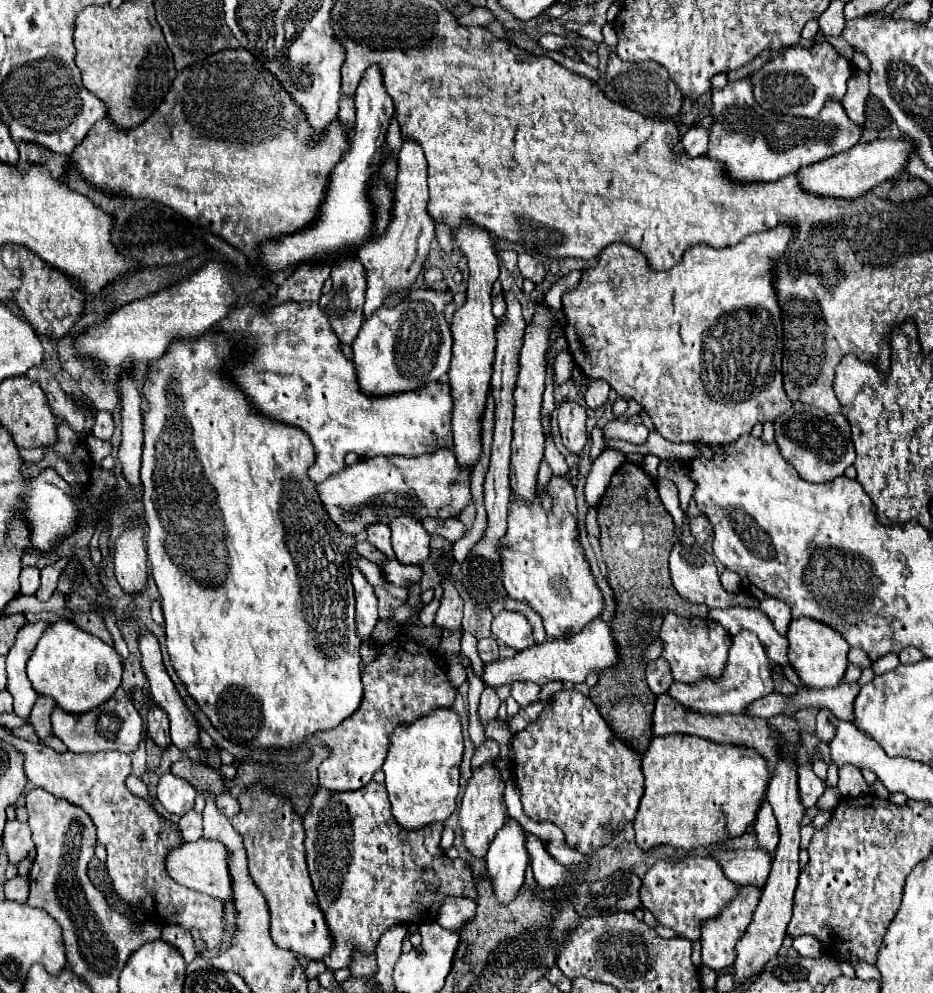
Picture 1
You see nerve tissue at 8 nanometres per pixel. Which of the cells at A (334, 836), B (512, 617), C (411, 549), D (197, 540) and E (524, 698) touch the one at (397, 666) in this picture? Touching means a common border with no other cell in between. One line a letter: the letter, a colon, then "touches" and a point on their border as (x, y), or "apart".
A: touches (344, 790)
B: apart
C: apart
D: touches (354, 711)
E: apart

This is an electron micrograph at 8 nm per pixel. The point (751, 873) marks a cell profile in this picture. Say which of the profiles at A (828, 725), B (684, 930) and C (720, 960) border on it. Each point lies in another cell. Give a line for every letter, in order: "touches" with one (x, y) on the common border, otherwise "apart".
A: apart
B: touches (721, 870)
C: touches (751, 882)

